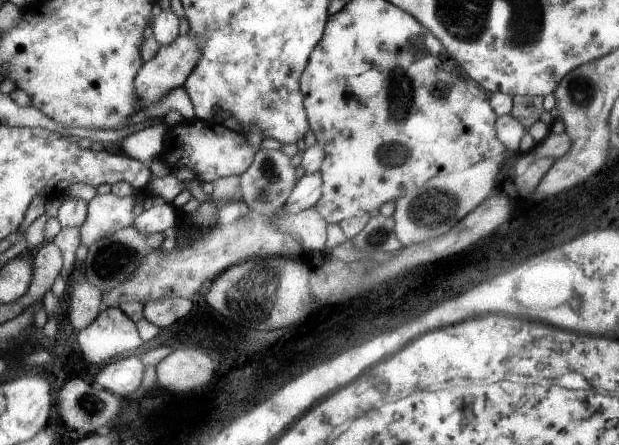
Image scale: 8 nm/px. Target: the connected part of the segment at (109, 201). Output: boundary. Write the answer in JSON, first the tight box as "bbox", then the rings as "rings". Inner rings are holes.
{"bbox":[78,193,133,248],"rings":[[[111,193],[93,195],[86,202],[86,217],[78,228],[80,246],[88,248],[97,239],[128,227],[133,220],[133,199],[132,194],[126,197]]]}

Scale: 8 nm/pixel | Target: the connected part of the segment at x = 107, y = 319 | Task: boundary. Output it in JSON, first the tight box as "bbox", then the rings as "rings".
{"bbox":[76,306,142,368],"rings":[[[119,306],[101,308],[100,313],[79,330],[76,342],[83,360],[99,368],[131,354],[142,343],[135,322]]]}

